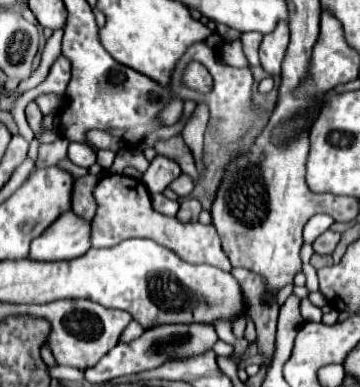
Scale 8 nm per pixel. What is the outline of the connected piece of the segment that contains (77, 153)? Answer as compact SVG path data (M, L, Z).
M71 142L69 144L69 158L73 164L85 166L85 168L95 164L95 152L91 150L89 144L83 144L83 142Z

